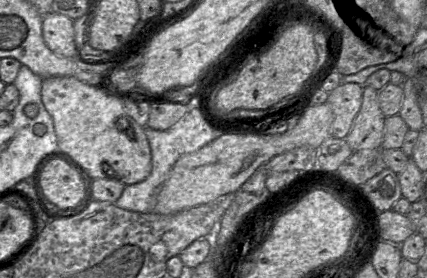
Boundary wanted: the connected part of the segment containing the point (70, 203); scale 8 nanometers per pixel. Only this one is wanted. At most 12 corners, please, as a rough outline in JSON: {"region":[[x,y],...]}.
{"region":[[59,159],[40,183],[59,209],[76,208],[84,195],[79,174]]}

